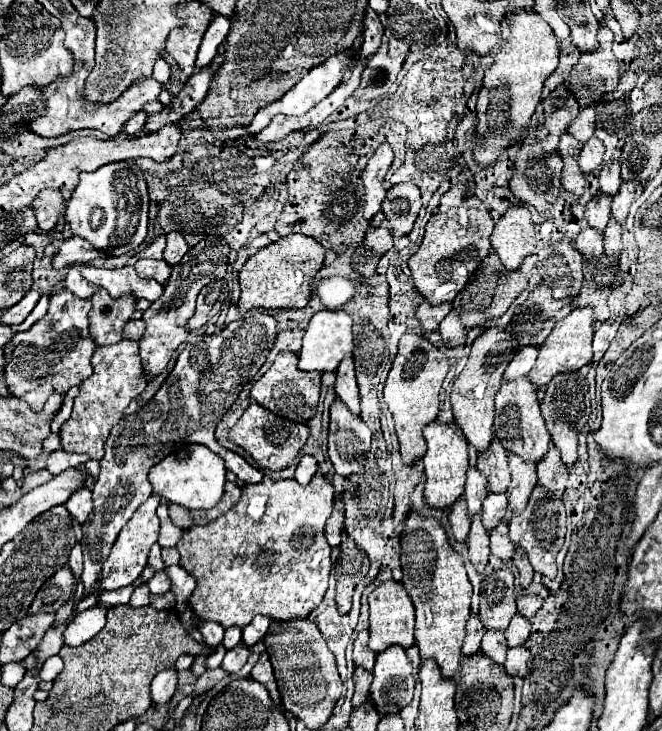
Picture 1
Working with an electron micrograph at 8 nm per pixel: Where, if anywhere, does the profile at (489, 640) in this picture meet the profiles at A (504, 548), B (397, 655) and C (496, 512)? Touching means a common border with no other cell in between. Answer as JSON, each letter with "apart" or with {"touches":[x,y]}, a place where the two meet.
{"A":"apart","B":"apart","C":"apart"}

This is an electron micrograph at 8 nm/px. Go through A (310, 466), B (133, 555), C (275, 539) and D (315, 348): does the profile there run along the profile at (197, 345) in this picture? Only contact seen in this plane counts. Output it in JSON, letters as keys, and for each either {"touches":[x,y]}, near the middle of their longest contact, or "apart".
{"A":"apart","B":{"touches":[112,547]},"C":{"touches":[256,482]},"D":"apart"}

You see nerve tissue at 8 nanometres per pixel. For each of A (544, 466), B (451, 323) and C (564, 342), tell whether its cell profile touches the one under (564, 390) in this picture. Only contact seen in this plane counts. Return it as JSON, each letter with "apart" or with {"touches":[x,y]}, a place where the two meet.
{"A":{"touches":[558,450]},"B":"apart","C":{"touches":[564,372]}}

